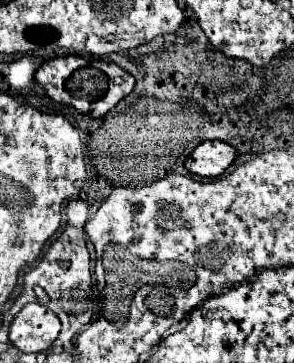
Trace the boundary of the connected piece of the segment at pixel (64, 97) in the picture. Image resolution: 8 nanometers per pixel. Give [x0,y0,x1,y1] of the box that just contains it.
[36,55,134,117]

